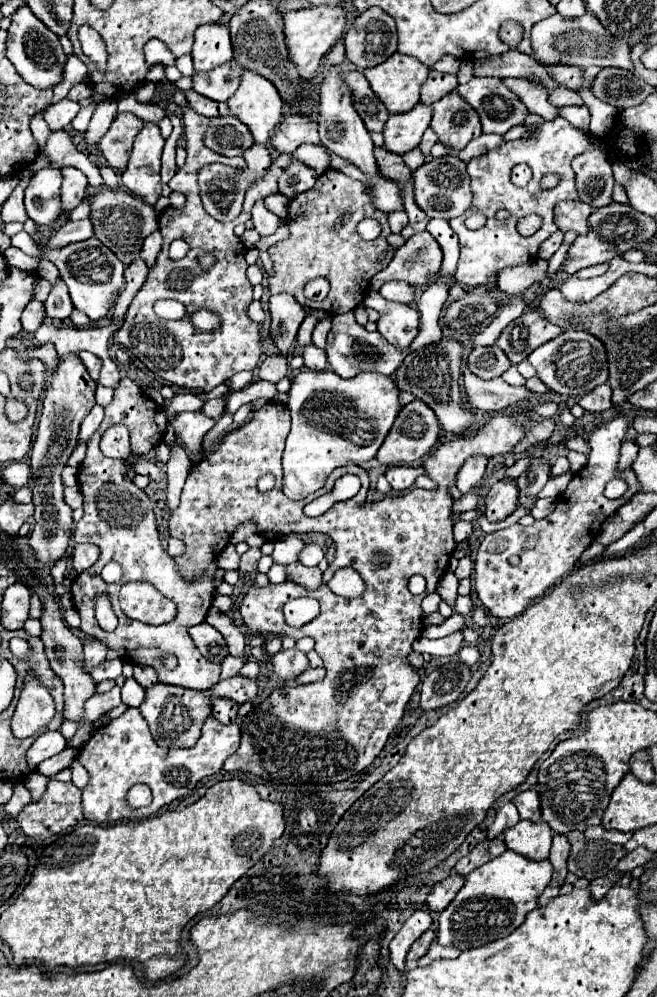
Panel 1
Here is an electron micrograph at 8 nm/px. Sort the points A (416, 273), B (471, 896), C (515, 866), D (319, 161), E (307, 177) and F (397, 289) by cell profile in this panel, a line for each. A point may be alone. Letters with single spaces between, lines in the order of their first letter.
A
B C
D
E
F

